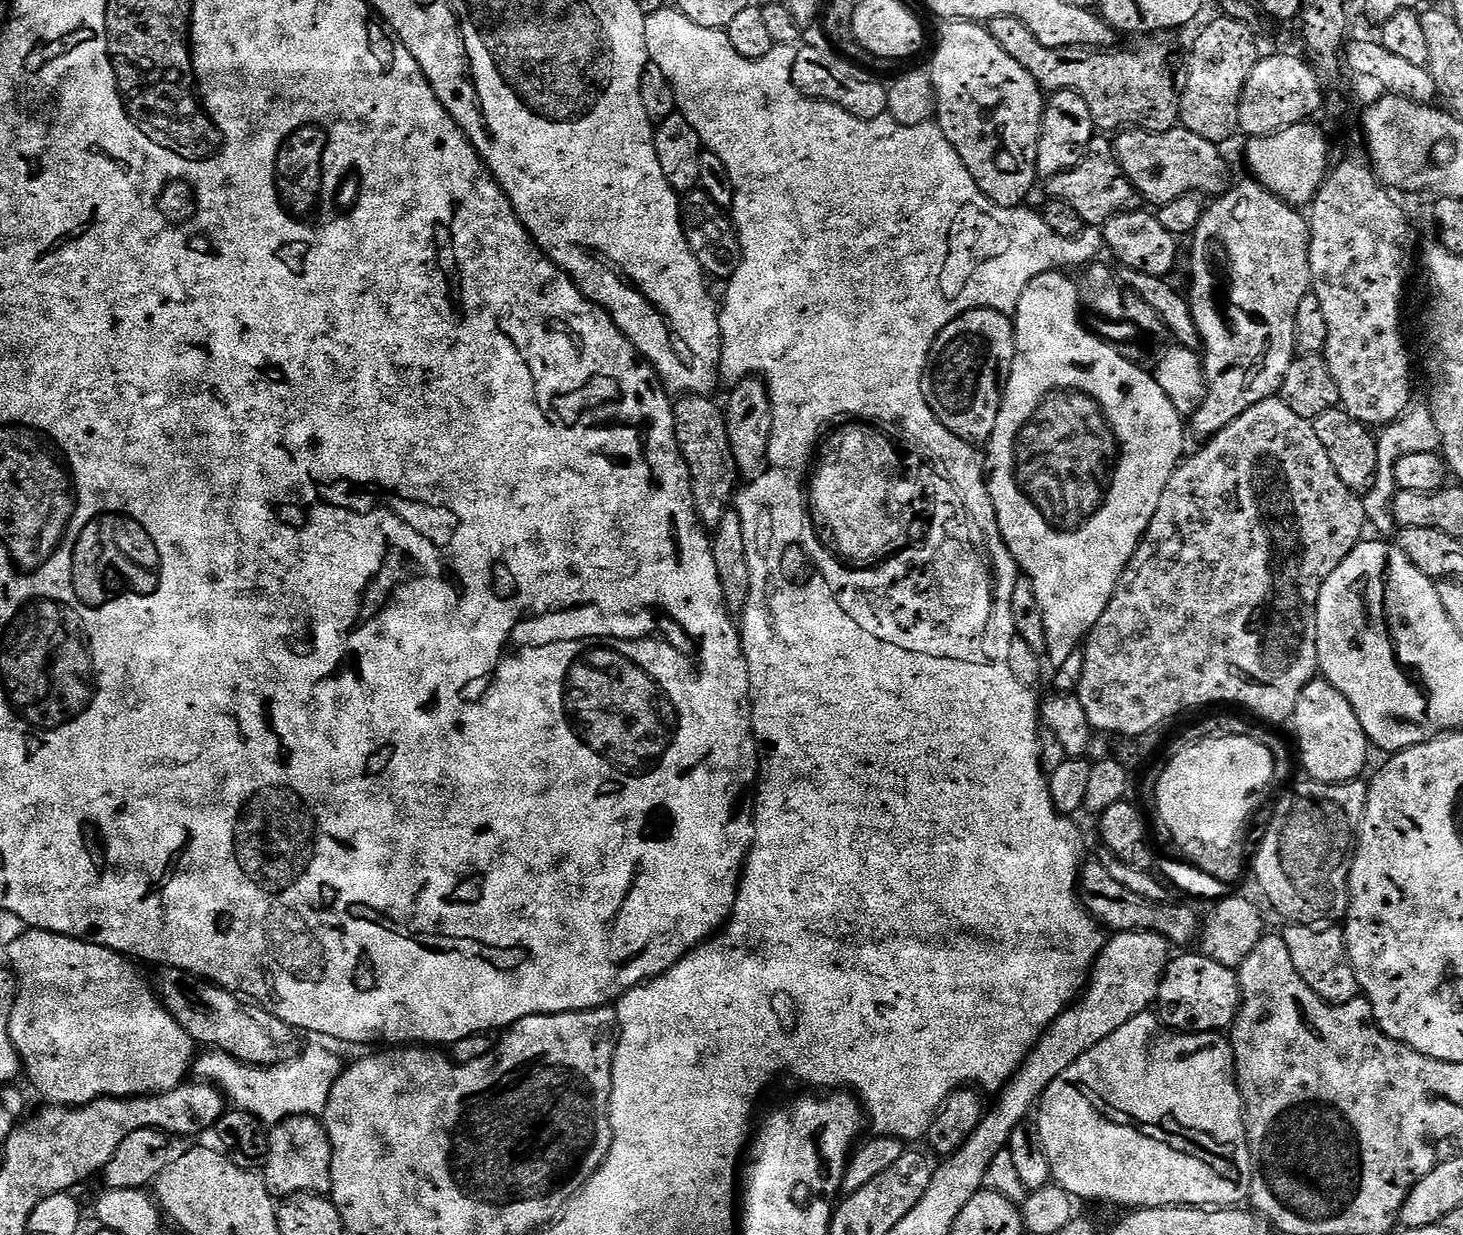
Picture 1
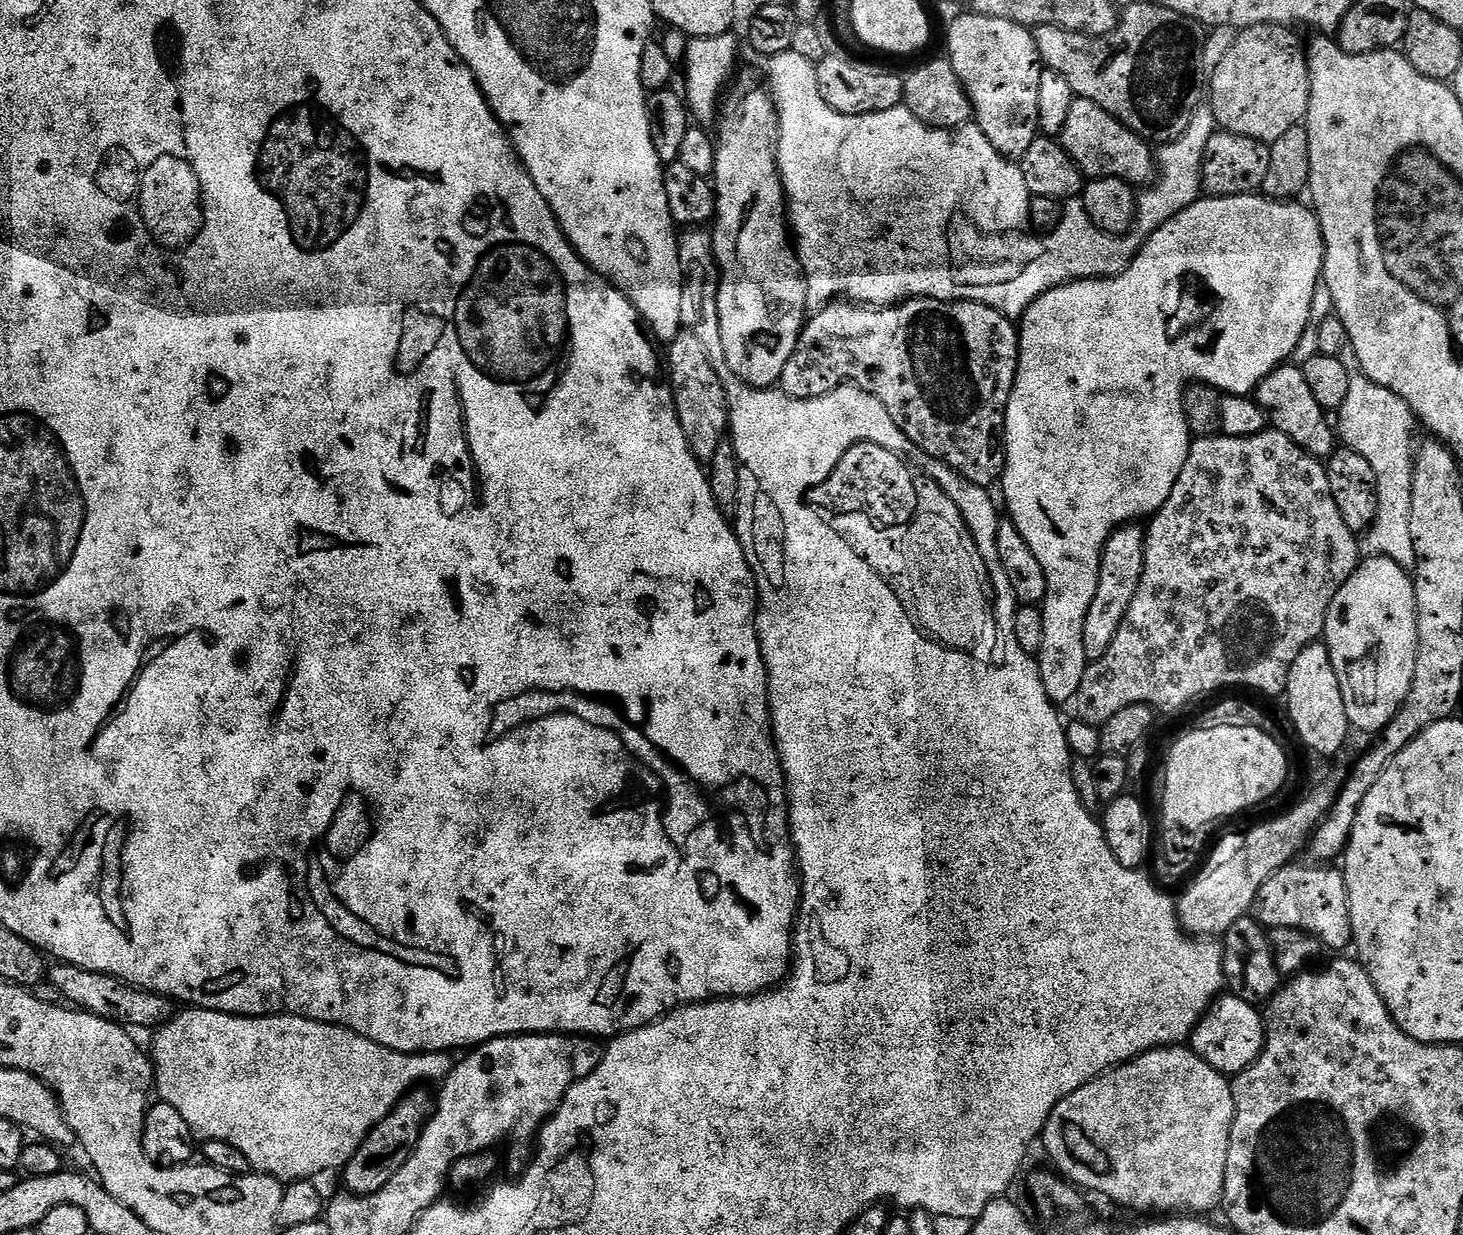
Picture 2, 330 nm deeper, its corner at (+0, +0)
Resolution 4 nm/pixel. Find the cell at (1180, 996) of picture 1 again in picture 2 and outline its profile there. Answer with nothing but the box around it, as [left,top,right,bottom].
[1190,994,1264,1078]

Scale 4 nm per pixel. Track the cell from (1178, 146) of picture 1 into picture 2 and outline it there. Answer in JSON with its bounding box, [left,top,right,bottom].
[1058,98,1158,186]

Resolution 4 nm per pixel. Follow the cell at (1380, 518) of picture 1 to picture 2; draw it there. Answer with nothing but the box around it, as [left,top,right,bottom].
[1334,350,1418,569]

